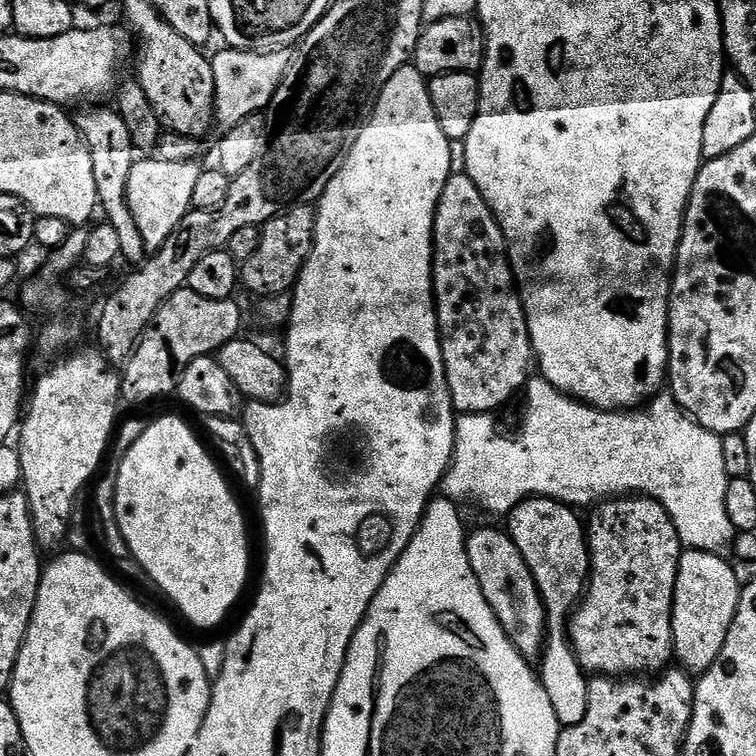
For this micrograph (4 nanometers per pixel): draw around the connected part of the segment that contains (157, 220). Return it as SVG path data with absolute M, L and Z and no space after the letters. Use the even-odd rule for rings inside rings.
M159 158L137 159L136 165L130 170L128 205L134 214L134 222L138 222L142 242L150 250L163 246L179 228L187 212L193 211L194 186L201 171L201 165L194 160L166 162Z

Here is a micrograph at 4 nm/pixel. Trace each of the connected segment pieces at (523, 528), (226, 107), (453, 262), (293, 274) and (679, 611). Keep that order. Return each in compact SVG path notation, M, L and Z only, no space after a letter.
M534 496L523 500L506 517L506 531L512 537L514 546L522 550L522 558L526 558L530 574L534 574L534 582L544 603L548 627L544 650L538 661L538 675L550 698L550 706L554 706L554 714L564 728L582 722L588 709L589 677L581 668L576 651L572 649L568 625L572 613L584 599L592 560L588 556L585 525L572 512L575 511L559 500Z
M221 47L217 56L211 57L216 87L215 123L227 130L238 126L246 118L263 113L268 103L274 98L278 86L284 80L290 59L287 51L283 52L240 52L236 48Z
M467 174L463 176L449 176L446 186L442 186L440 201L436 207L436 221L432 227L432 295L436 301L436 317L440 323L440 345L442 358L446 366L446 382L450 386L452 406L457 413L470 412L495 413L516 391L527 389L529 380L533 379L534 369L537 367L536 351L532 348L532 339L528 329L528 319L524 313L524 303L520 300L520 290L516 286L516 275L512 273L512 263L508 261L508 239L502 234L500 223L494 218L486 198L482 198L482 190L474 186L474 182Z
M301 206L290 208L280 216L275 216L260 228L258 250L248 260L243 261L240 269L240 284L256 298L277 296L283 292L291 293L300 278L300 271L312 253L316 234L316 208Z
M684 550L680 553L678 578L672 599L672 651L683 671L699 674L714 666L714 658L726 646L726 634L736 617L742 587L731 563L714 552Z

